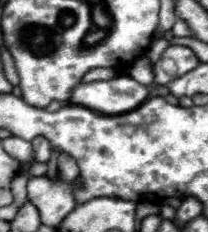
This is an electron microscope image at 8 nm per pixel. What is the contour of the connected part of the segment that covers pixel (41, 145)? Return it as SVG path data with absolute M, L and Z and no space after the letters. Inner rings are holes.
M42 136L34 138L32 140L32 148L34 148L34 160L36 162L48 162L50 160L52 148L50 148L50 142L46 138L42 138Z

